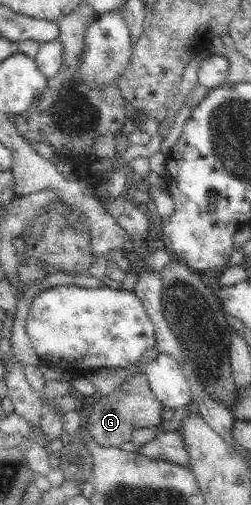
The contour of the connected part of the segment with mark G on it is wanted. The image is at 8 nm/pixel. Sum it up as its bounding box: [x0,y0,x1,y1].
[86,373,164,448]

